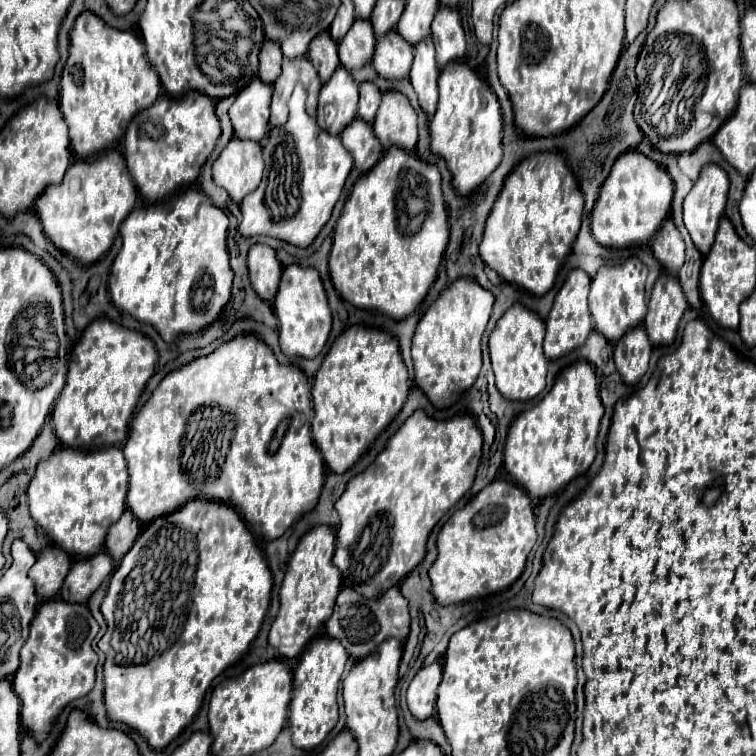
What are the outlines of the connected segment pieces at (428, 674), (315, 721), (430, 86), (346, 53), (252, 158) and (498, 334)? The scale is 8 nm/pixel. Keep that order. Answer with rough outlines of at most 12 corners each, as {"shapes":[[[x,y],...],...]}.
{"shapes":[[[440,663],[422,667],[408,687],[414,719],[434,715]],[[316,637],[294,671],[292,743],[310,751],[338,721],[346,649]],[[434,43],[414,47],[410,83],[428,117],[436,111],[438,75]],[[354,21],[338,43],[348,71],[372,61],[376,35],[368,21]],[[230,139],[212,165],[238,205],[262,181],[262,145]],[[520,303],[496,323],[490,357],[504,399],[546,387],[544,321]]]}

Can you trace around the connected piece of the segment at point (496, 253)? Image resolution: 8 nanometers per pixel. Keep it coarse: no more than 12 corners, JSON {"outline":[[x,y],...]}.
{"outline":[[560,153],[504,181],[480,259],[542,297],[584,195]]}

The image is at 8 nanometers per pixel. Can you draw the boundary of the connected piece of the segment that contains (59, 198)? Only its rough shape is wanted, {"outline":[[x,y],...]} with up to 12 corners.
{"outline":[[118,151],[36,201],[44,235],[96,263],[136,203]]}

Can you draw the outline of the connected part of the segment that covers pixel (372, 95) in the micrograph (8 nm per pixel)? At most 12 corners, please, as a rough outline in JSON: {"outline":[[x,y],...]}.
{"outline":[[374,83],[360,85],[358,117],[372,125],[382,95]]}

